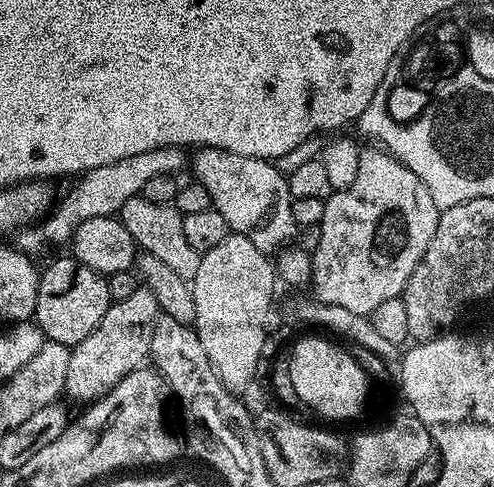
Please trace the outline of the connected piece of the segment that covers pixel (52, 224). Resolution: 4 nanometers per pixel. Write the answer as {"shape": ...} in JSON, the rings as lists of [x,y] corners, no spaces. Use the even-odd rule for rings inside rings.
{"shape":[[[167,146],[166,148],[150,148],[148,152],[126,156],[126,160],[118,160],[102,168],[84,171],[82,177],[73,181],[76,183],[65,192],[64,199],[61,202],[59,199],[55,203],[54,209],[39,223],[38,228],[28,228],[23,231],[24,239],[18,242],[19,249],[32,252],[35,246],[40,246],[43,242],[71,243],[73,234],[83,222],[98,216],[119,215],[122,204],[126,204],[126,200],[143,195],[147,191],[144,189],[155,178],[160,178],[163,174],[172,174],[183,166],[185,169],[185,147]]]}

